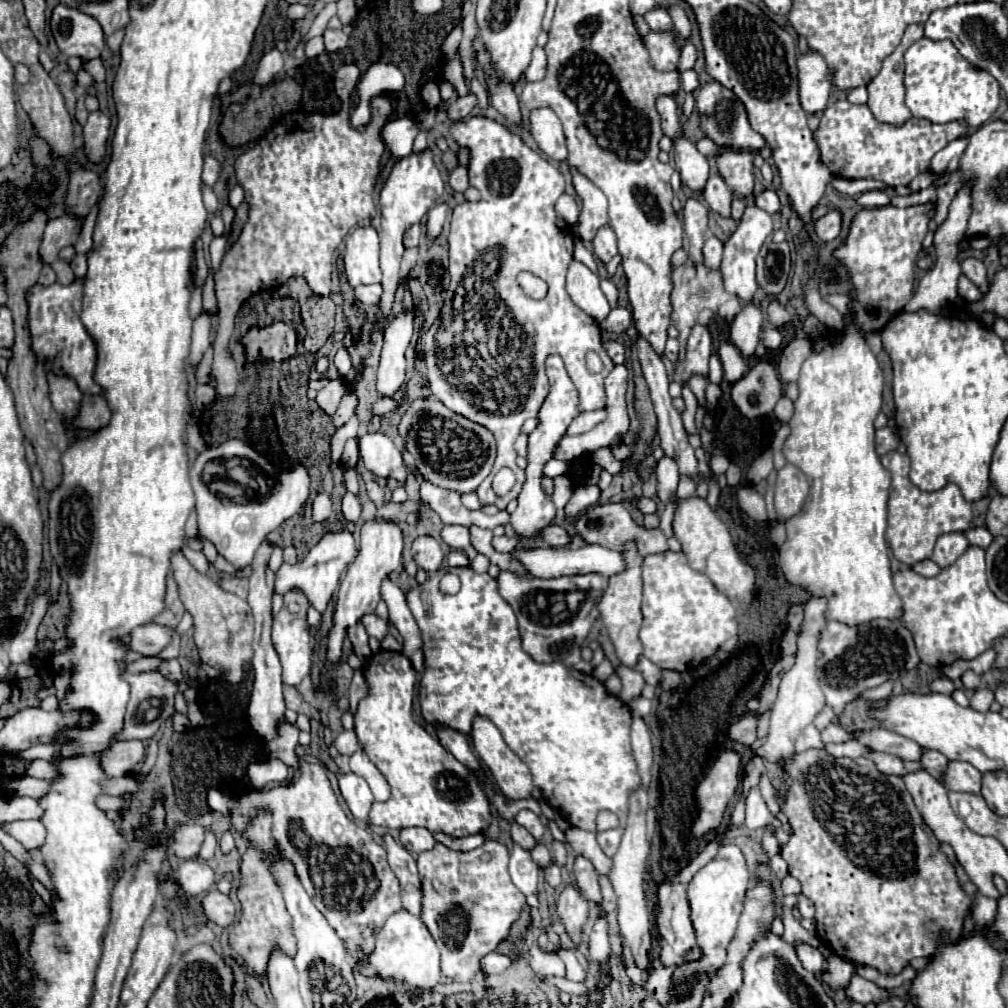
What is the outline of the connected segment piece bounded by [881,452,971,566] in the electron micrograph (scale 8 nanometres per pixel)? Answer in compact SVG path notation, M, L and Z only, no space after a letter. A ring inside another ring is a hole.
M889 452L881 456L883 466L891 472L891 492L887 504L887 530L885 538L891 546L893 556L903 564L917 564L933 556L935 542L941 534L949 532L963 532L969 528L971 522L971 504L965 502L961 490L953 484L943 486L935 492L925 492L911 484L909 480L909 456L899 452Z

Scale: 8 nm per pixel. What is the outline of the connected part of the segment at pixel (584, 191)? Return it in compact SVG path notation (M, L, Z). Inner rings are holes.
M571 168L571 176L573 176L575 192L577 192L577 196L583 202L583 208L581 208L581 214L579 214L579 220L577 220L573 232L575 232L575 236L579 240L591 240L595 236L595 232L603 224L609 222L609 216L607 216L607 198L579 170Z

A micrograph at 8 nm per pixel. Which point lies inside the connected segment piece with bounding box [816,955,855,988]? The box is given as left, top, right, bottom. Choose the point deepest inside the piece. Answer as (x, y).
(838, 972)

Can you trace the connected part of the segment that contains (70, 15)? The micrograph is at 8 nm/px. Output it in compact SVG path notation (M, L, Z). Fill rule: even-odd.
M59 4L51 16L51 32L65 56L79 56L83 60L99 58L105 48L101 24L89 14L81 14L65 4Z

